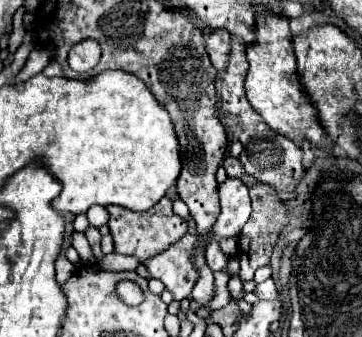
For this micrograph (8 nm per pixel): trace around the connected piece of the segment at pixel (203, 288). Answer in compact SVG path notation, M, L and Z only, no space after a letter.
M195 249L195 265L197 265L201 277L199 277L199 281L195 283L193 299L195 299L197 303L205 305L205 303L213 297L213 289L215 289L215 287L213 287L213 273L211 273L211 269L207 267L205 255L203 255L201 249Z

